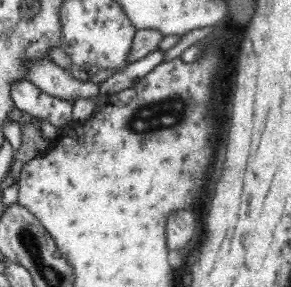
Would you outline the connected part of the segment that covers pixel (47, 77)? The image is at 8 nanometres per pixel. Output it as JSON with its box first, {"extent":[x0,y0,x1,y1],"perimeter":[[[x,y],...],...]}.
{"extent":[27,60,99,104],"perimeter":[[[51,60],[37,62],[28,73],[27,80],[43,92],[69,101],[71,104],[77,98],[99,96],[99,84],[83,82],[72,76],[69,70],[60,68]]]}

